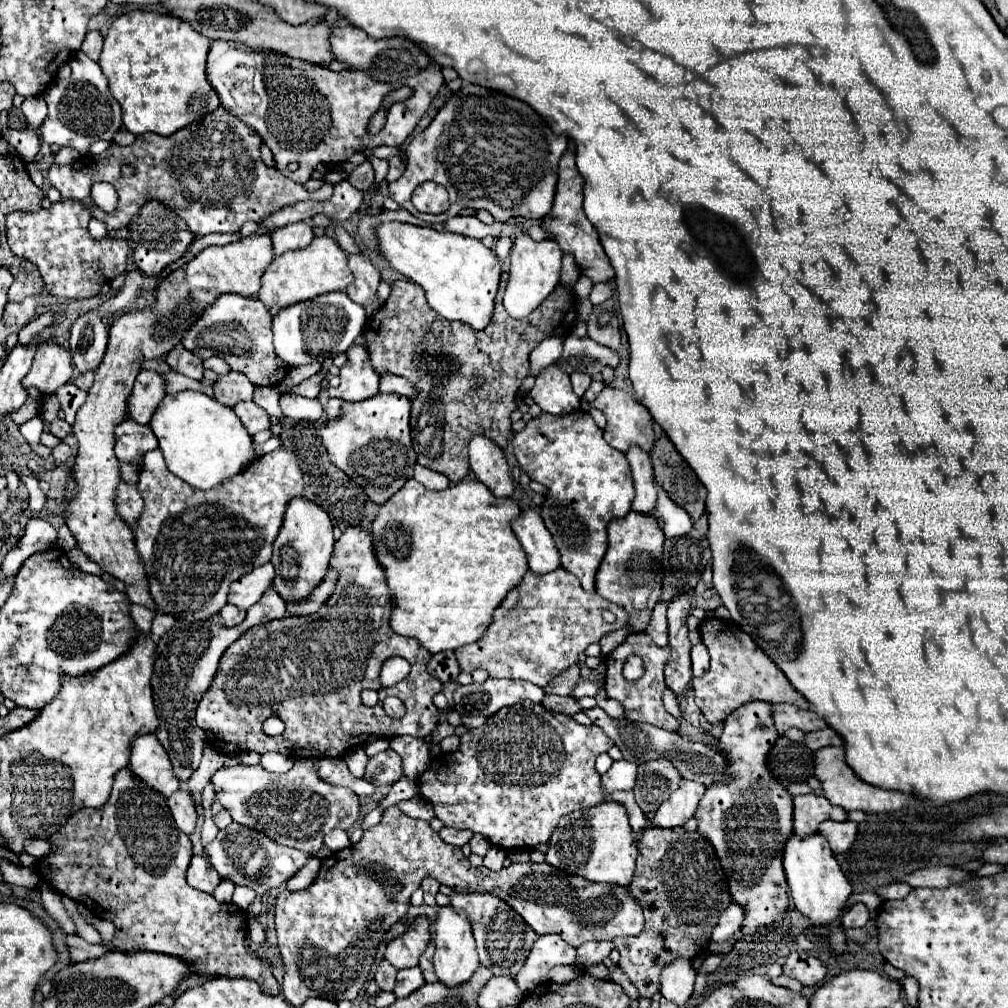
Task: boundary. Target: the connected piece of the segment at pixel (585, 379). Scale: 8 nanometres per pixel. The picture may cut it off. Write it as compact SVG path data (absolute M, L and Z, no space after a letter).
M573 373L571 375L571 383L573 383L573 391L575 395L583 397L583 393L587 391L587 387L591 385L592 378L589 375L583 375L583 373Z

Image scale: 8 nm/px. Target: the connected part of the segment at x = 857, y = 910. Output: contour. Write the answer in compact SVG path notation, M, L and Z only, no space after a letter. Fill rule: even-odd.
M855 903L845 915L843 915L843 925L845 927L865 927L869 919L869 911L863 903Z

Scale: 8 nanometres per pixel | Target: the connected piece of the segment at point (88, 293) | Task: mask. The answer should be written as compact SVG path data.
M57 201L49 209L13 211L7 219L7 243L19 259L31 261L39 267L47 291L61 301L77 301L99 295L101 287L127 271L127 255L131 245L127 239L93 239L89 221L93 211L77 201Z

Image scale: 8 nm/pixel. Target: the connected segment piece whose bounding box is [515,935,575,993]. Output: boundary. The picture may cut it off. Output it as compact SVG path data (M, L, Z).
M541 935L517 973L517 985L521 987L523 993L533 991L539 983L547 981L547 973L555 965L575 965L575 949L565 943L559 935Z

